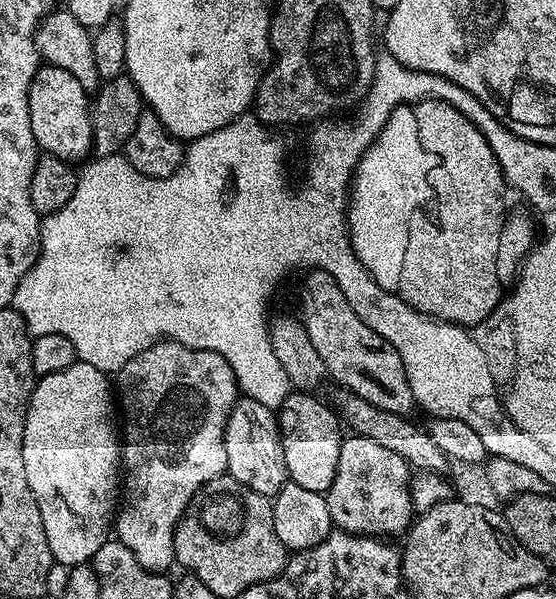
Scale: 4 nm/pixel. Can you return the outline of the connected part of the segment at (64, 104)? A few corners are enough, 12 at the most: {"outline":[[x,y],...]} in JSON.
{"outline":[[40,67],[27,95],[36,145],[82,161],[92,151],[89,94]]}

